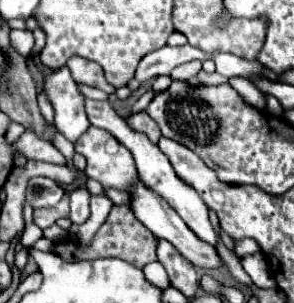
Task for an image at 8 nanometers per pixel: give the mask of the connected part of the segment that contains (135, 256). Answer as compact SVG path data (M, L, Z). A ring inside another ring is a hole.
M113 205L107 221L99 227L99 231L95 233L95 237L91 239L91 243L81 245L71 235L67 235L67 237L63 237L61 241L57 241L53 245L51 253L59 255L65 261L83 261L83 259L97 259L97 257L117 257L117 259L123 259L123 261L131 263L133 267L143 269L147 263L157 261L155 249L157 249L157 237L151 235L151 231L147 231L135 219L135 215L129 209L129 205Z

